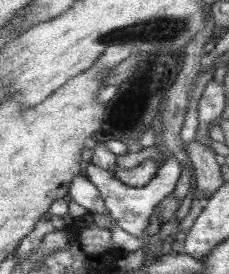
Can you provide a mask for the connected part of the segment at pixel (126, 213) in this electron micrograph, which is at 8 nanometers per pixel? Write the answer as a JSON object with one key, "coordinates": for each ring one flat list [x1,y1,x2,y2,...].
{"coordinates":[[169,154,163,161,160,168,157,169,155,176,144,187,127,187,121,181,117,181,113,174,89,163,84,170,83,176,99,191,99,197,103,201,103,207,107,209,108,215,112,218,123,231,127,231,133,237,145,237,148,225,150,224,149,216,154,211,163,198,167,198,175,188,176,182,182,169,177,159]]}

